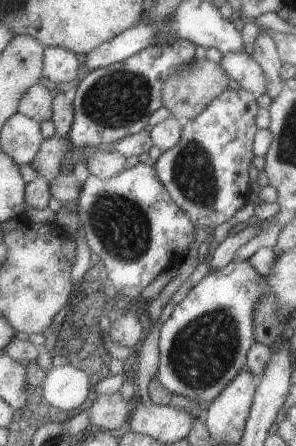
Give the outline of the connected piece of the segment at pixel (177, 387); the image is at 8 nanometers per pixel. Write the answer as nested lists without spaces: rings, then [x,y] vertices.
[[[247,260],[244,261],[231,261],[226,266],[222,268],[211,269],[206,273],[206,275],[196,284],[192,286],[190,290],[184,296],[181,302],[178,302],[176,306],[173,306],[171,313],[167,316],[167,320],[164,321],[160,326],[160,334],[158,334],[157,348],[159,351],[158,368],[156,370],[156,380],[158,383],[168,391],[170,394],[180,395],[188,400],[192,401],[212,401],[220,392],[222,388],[240,372],[240,368],[245,368],[245,357],[246,352],[252,346],[252,342],[255,342],[252,338],[252,310],[254,309],[254,304],[262,298],[262,296],[267,295],[268,286],[266,286],[266,280],[264,277],[259,276],[256,270],[250,266]]]

